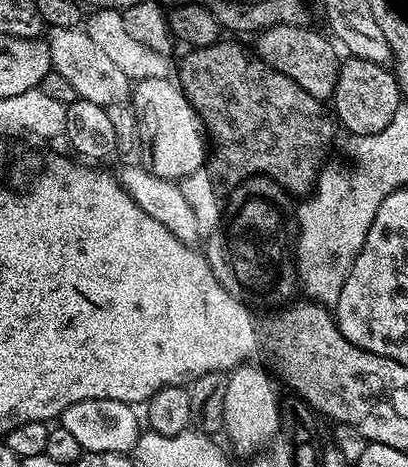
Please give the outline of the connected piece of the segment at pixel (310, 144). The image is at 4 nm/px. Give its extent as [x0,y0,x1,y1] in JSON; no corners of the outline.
[178,41,338,233]

